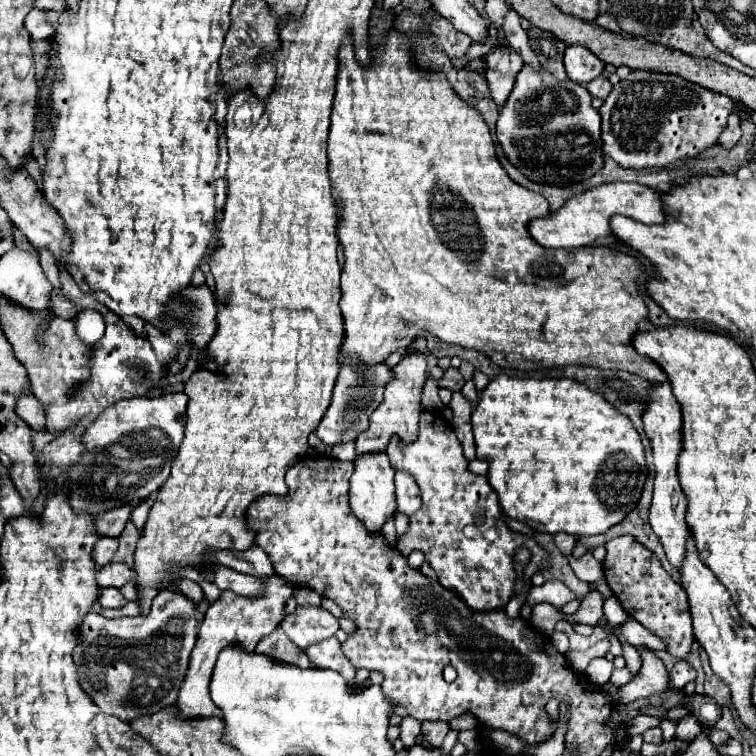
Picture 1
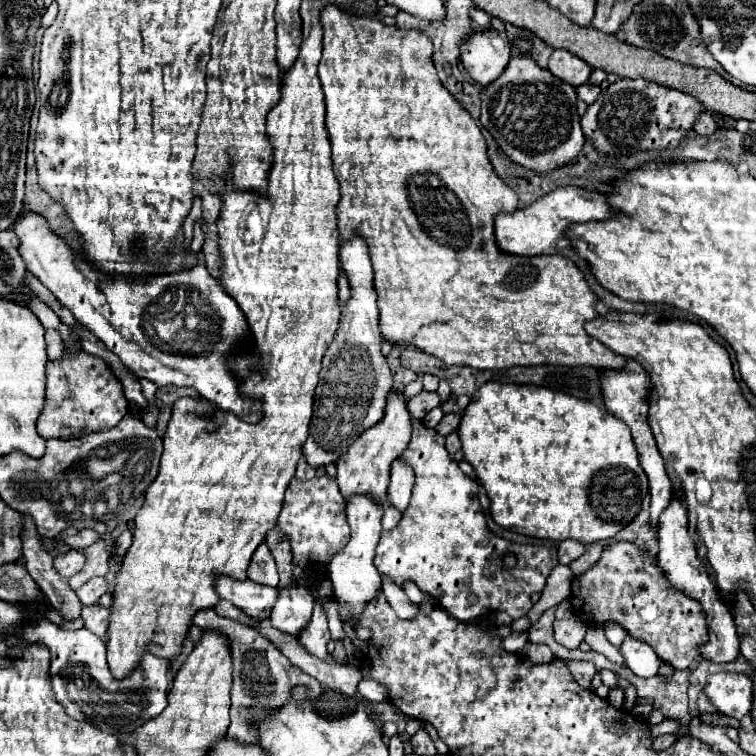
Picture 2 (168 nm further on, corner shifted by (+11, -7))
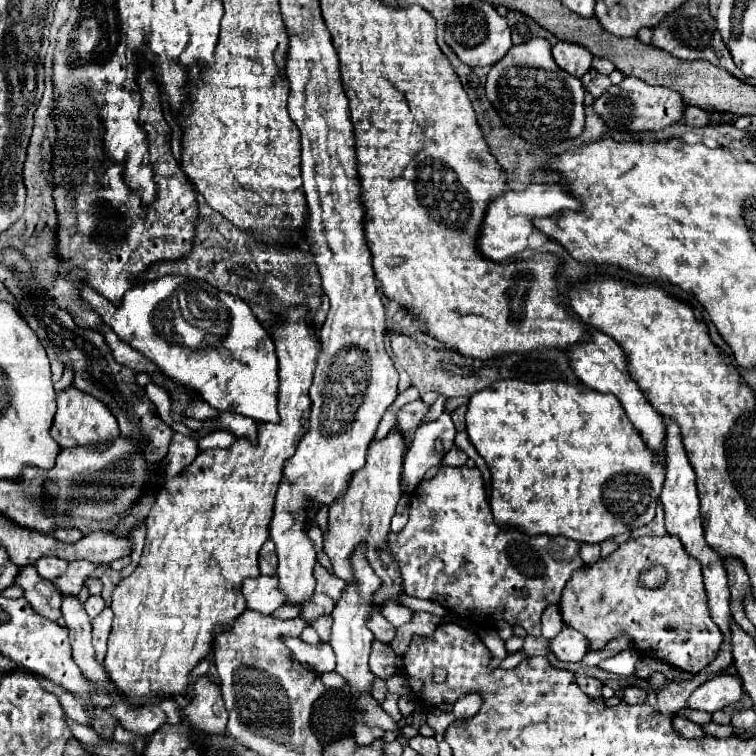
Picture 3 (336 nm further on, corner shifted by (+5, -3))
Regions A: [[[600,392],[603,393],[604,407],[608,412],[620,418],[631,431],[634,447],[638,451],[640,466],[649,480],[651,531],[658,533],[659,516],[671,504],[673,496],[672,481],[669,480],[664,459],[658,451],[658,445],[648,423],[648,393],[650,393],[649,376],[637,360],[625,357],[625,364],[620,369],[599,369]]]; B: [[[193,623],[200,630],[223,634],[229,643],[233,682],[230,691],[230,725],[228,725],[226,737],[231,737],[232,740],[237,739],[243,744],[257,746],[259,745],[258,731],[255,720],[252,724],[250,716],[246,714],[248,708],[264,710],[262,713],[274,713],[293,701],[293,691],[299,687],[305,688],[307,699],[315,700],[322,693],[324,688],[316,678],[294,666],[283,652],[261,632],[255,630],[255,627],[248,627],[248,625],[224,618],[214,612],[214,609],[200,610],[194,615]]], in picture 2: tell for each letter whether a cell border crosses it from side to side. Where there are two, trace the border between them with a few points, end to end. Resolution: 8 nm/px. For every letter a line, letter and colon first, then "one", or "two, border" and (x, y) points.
A: one
B: one

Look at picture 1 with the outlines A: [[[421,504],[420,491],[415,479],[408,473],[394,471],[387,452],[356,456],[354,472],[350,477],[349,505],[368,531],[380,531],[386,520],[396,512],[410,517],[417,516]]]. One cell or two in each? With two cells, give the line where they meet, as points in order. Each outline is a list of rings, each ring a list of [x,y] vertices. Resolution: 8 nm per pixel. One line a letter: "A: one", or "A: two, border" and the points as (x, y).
A: two, border (396, 472), (393, 475), (396, 511)

